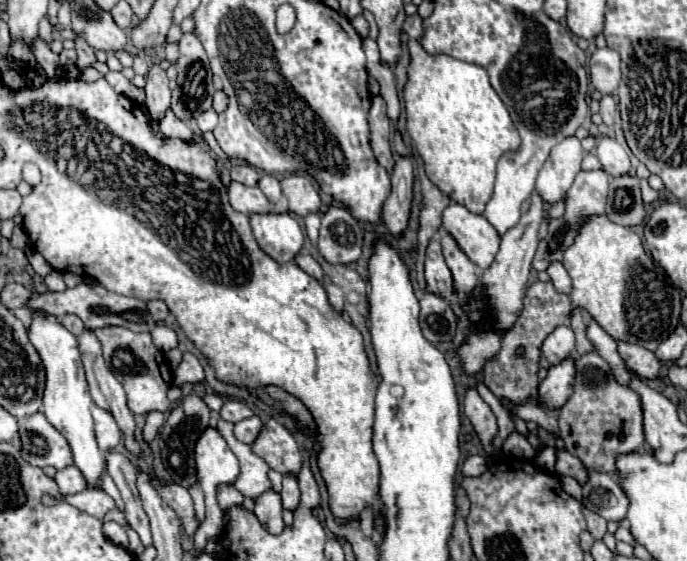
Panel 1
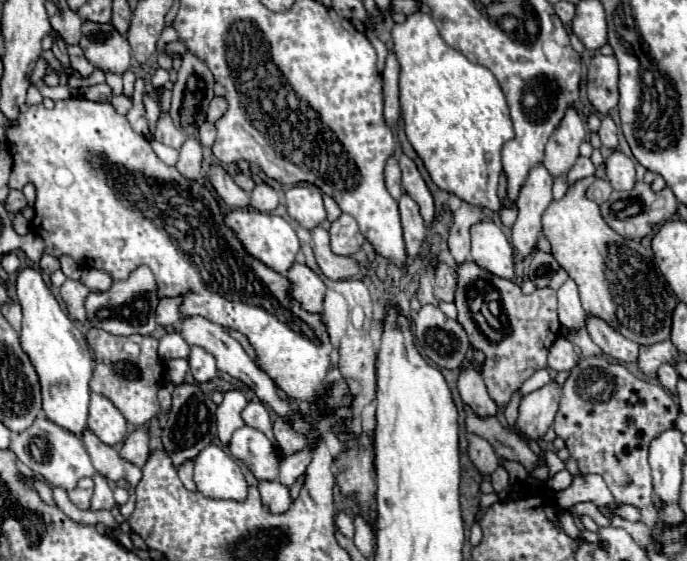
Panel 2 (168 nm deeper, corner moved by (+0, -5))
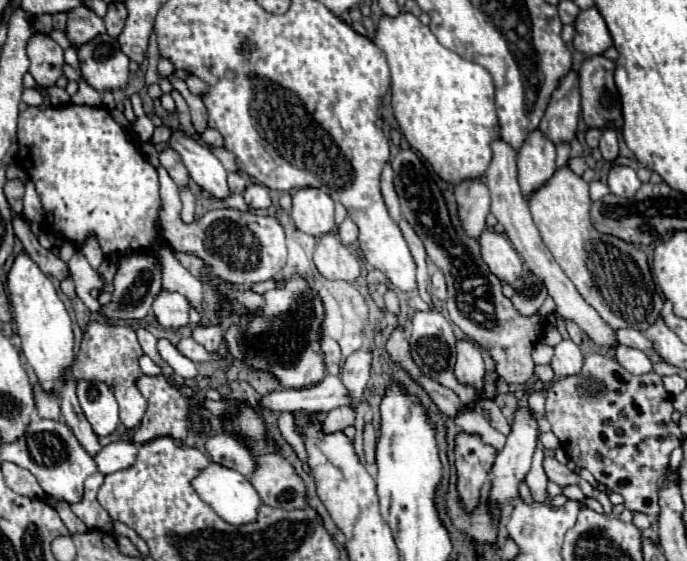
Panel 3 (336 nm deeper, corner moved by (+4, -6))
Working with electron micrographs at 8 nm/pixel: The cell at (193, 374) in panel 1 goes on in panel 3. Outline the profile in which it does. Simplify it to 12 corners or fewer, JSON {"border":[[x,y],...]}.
{"border":[[216,324],[198,326],[192,338],[208,352],[222,342],[222,328]]}

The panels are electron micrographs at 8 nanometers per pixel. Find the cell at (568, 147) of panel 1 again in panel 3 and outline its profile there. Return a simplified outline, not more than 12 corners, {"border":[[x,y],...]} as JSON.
{"border":[[578,74],[562,78],[540,122],[556,146],[570,142],[580,116]]}

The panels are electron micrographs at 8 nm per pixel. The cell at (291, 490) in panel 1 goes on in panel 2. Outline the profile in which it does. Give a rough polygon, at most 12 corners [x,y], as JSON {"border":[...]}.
{"border":[[312,443],[280,463],[278,481],[294,485],[312,457]]}

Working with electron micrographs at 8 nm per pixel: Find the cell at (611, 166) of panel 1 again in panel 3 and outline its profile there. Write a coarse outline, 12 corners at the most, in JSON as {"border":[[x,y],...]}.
{"border":[[612,166],[610,192],[616,196],[636,194],[642,182],[628,166]]}

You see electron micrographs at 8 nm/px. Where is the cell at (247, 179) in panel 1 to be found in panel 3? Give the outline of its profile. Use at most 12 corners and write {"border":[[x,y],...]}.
{"border":[[238,172],[228,176],[232,194],[242,194],[248,180]]}

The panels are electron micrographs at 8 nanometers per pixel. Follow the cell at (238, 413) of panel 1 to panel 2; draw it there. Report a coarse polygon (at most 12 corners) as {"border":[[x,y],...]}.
{"border":[[262,401],[242,411],[246,425],[260,429],[274,443],[270,409]]}

